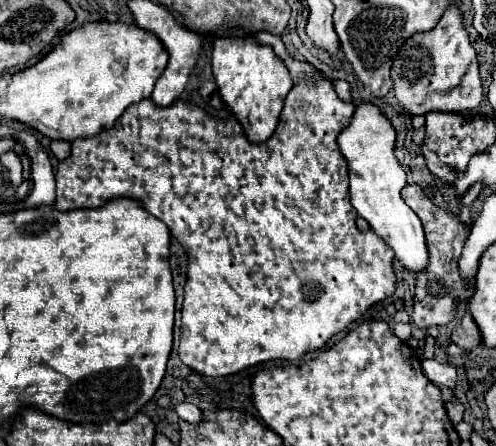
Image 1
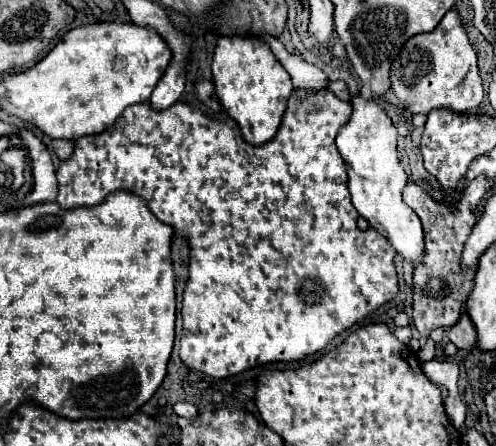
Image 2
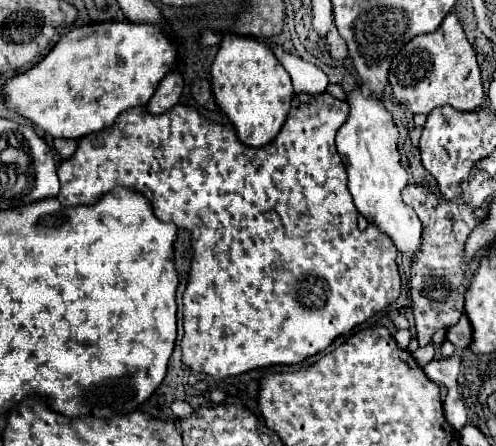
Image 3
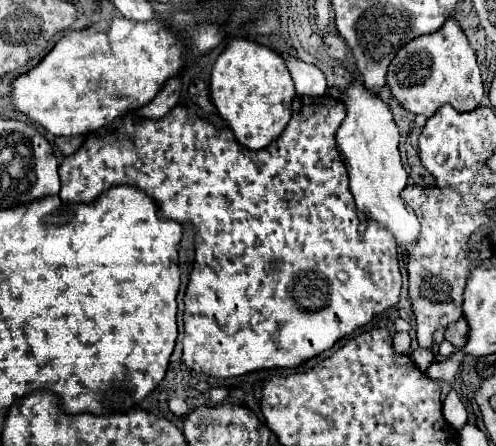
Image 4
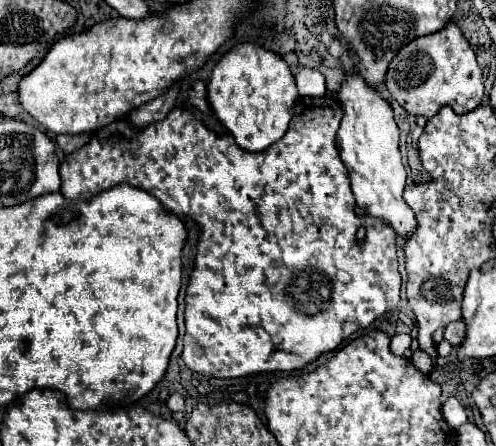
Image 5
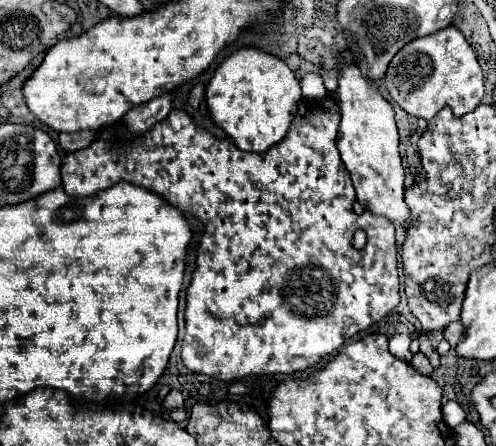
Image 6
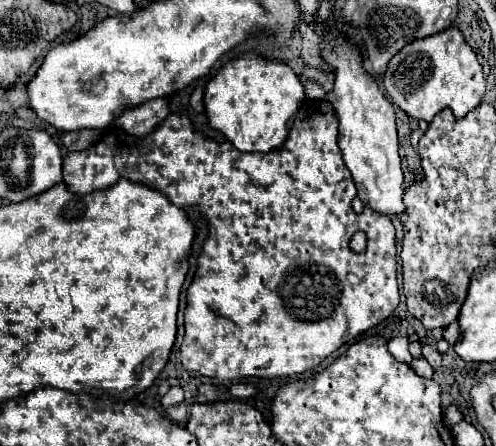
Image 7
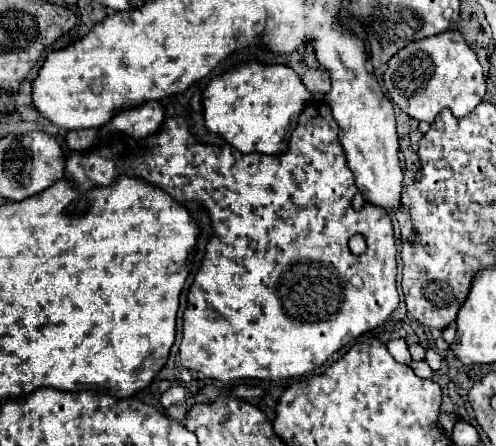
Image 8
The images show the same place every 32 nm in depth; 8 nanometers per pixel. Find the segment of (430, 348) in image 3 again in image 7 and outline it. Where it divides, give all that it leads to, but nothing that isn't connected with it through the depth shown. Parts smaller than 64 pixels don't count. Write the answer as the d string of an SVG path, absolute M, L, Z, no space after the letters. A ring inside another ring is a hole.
M423 356L414 358L410 365L419 376L428 379L432 378L434 369Z

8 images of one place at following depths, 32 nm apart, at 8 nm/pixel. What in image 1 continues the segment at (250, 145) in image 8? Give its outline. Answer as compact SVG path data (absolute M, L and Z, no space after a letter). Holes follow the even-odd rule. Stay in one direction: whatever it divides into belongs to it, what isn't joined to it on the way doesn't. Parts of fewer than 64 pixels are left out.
M218 38L212 48L212 72L222 100L232 108L234 116L244 124L246 136L252 142L264 142L272 136L284 98L292 88L292 76L284 60L278 58L272 46L256 44L248 38Z

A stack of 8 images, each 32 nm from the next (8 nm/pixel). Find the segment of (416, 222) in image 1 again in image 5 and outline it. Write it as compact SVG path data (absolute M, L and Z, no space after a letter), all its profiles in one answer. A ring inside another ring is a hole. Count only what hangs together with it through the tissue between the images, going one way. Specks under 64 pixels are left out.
M350 74L348 82L338 90L338 102L344 108L344 118L336 134L336 144L342 162L348 168L352 192L356 204L368 214L384 224L388 224L396 236L408 242L418 230L414 212L402 200L402 190L406 186L406 170L402 166L398 150L398 126L394 122L392 108L380 94L370 88L362 76Z

